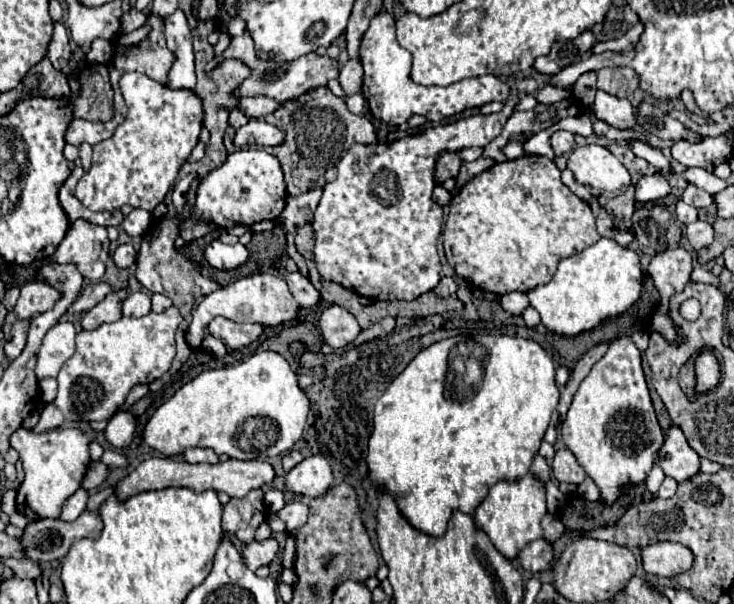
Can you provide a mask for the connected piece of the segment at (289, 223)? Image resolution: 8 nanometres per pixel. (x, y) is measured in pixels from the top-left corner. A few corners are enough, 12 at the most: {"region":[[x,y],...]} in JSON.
{"region":[[323,188],[287,196],[283,222],[287,230],[287,256],[307,276],[303,256],[295,250],[297,226],[313,220]]}

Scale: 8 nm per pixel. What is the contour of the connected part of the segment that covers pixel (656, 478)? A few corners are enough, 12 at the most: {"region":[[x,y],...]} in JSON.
{"region":[[653,464],[645,478],[645,486],[653,496],[665,474],[659,464]]}

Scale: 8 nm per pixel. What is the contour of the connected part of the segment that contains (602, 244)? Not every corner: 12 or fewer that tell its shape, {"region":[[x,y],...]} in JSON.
{"region":[[601,238],[527,292],[541,322],[577,336],[641,294],[641,260]]}

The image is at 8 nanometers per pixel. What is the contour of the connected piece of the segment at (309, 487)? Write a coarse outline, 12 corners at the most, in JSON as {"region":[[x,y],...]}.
{"region":[[309,456],[285,476],[295,494],[321,498],[333,470]]}

